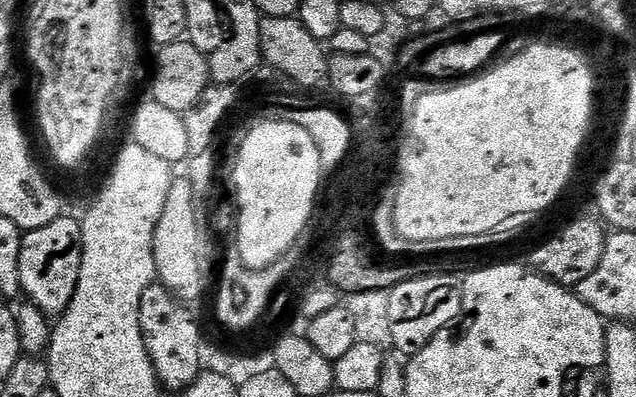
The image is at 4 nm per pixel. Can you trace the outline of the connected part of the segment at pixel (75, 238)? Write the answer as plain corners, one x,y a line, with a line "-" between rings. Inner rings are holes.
64,216
45,224
45,228
28,230
21,244
21,291
29,302
46,316
62,316
73,300
81,276
83,224
78,217

